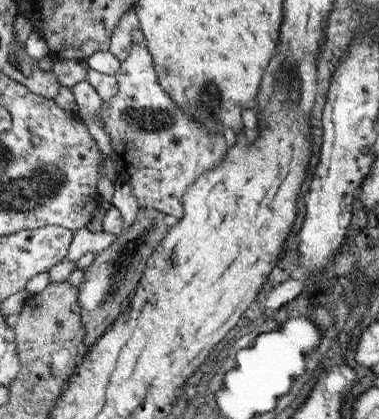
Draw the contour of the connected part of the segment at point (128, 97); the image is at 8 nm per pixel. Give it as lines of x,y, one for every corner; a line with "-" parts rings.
135,43
132,46
129,56
120,63
119,72
114,76
117,78
118,92
112,100
100,108
102,122
111,144
109,161
114,165
118,179
131,187
139,207
156,209
180,219
185,213
182,196
185,195
189,185
193,185
193,181
203,175
207,169
217,165
226,153
225,135
207,131
202,128
202,124
192,120
185,111
181,111
181,108
159,84
152,54
145,43

